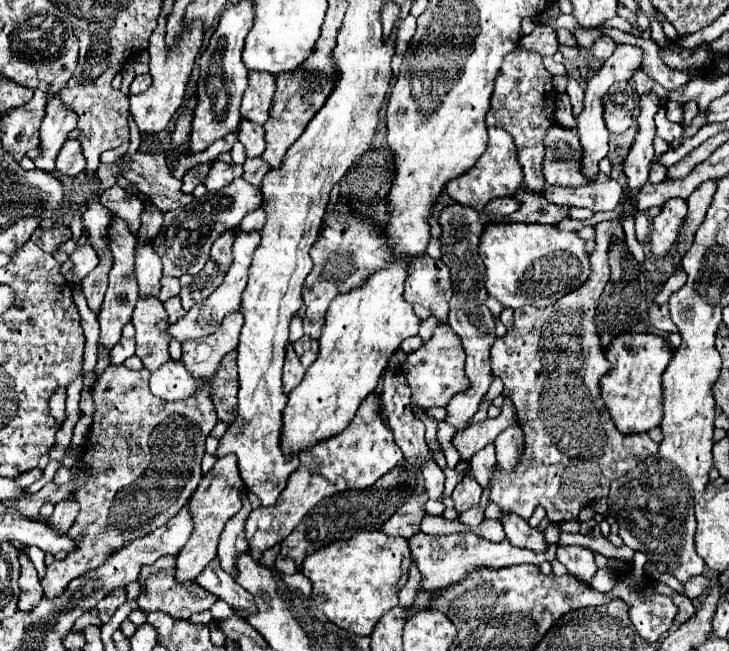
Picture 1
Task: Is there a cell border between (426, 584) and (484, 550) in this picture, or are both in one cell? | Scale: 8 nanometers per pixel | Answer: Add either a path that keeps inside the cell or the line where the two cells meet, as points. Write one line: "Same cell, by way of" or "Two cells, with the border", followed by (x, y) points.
Same cell, by way of (455, 561)

